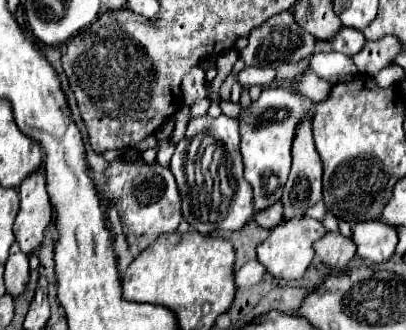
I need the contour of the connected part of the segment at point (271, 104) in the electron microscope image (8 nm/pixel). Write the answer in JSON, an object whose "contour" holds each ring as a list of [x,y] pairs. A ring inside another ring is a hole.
{"contour":[[[265,88],[259,100],[251,102],[247,108],[241,108],[239,130],[241,130],[241,154],[245,164],[245,178],[253,188],[253,210],[255,214],[275,204],[275,192],[281,192],[287,182],[291,168],[291,144],[295,128],[303,112],[315,110],[315,104],[309,98],[291,94],[285,88]],[[277,110],[287,110],[287,118],[277,120]]]}

